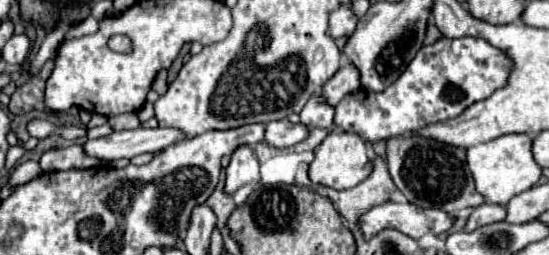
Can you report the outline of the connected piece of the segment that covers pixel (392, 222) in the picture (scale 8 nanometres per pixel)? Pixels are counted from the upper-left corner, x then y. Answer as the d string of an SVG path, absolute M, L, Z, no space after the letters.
M386 202L374 206L366 216L362 216L362 232L364 236L374 236L382 228L398 228L400 232L422 238L426 234L442 234L448 232L454 224L454 216L446 214L440 208L420 208L416 204L396 204Z

